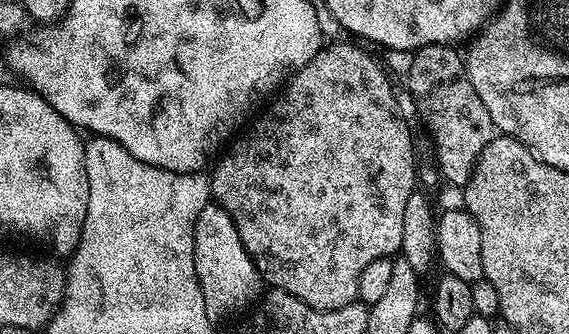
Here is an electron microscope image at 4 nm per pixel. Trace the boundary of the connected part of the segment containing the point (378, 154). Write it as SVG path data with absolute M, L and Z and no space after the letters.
M358 43L330 44L313 54L313 58L309 58L309 62L305 62L305 66L301 66L301 70L287 81L282 91L274 97L276 100L272 102L271 109L255 125L252 123L218 157L219 165L217 160L214 165L215 173L210 173L209 176L214 203L221 205L233 218L233 226L237 226L237 234L241 234L241 242L248 254L254 258L257 270L264 281L272 289L293 294L293 298L305 302L305 306L322 312L341 310L343 306L356 303L359 300L361 272L365 270L365 266L369 266L369 262L394 257L400 251L405 202L409 202L409 194L417 188L415 144L411 141L410 126L403 121L403 116L399 113L399 104L395 101L390 78L383 73L382 66L366 52L366 47Z

